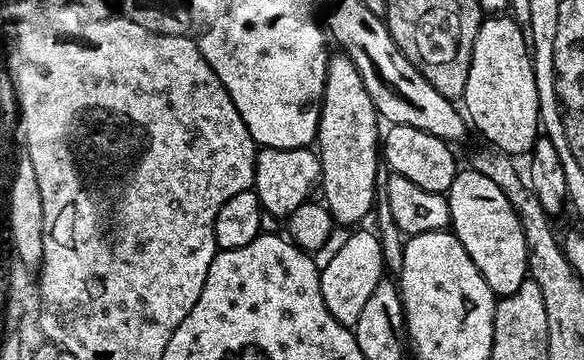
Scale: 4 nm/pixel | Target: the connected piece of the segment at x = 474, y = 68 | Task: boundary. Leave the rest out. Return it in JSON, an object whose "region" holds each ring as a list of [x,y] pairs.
{"region":[[[488,16],[481,21],[472,45],[462,106],[474,130],[501,154],[527,155],[536,143],[542,130],[536,68],[529,39],[511,16]]]}

